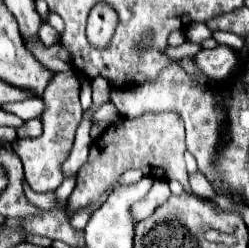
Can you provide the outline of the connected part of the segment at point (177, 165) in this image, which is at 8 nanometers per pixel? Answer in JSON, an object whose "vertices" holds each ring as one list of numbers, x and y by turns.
{"vertices":[[144,113,142,117,122,119,116,125,110,125,98,139,92,141,88,161,80,169,76,187,68,197,68,215,94,205,96,199,100,199,100,195,104,195,114,183,118,183,122,173,132,167,146,169,148,175,164,181,176,179,184,185,186,191,190,191,184,151,184,121,178,113]]}

